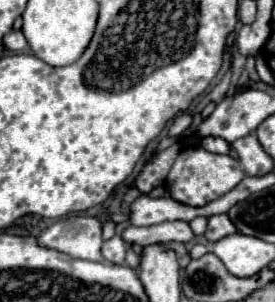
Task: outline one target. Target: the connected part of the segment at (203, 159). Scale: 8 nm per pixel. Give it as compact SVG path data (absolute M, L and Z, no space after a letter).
M190 145L190 147L184 147L180 151L180 155L176 157L176 161L168 173L166 185L168 185L168 191L174 201L190 205L190 207L202 207L206 203L226 195L228 191L232 191L242 179L244 179L244 171L234 157L208 153L200 145Z

